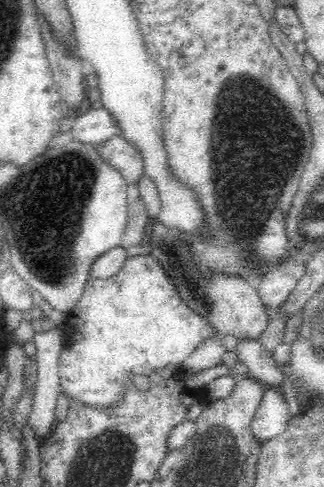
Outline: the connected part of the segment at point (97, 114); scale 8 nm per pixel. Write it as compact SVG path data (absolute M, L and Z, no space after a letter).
M97 105L85 114L76 116L68 132L71 133L72 140L96 144L103 144L110 138L121 135L115 116L103 105Z

